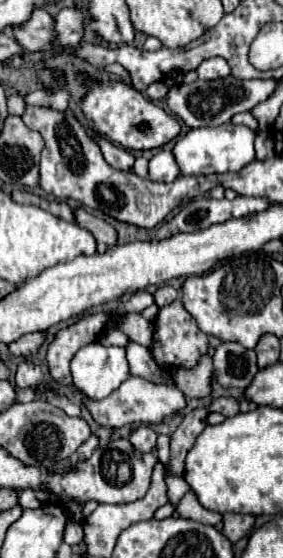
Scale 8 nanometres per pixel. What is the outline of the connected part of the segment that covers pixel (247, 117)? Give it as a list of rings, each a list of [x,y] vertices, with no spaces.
[[[239,113],[239,115],[235,115],[233,123],[235,123],[235,125],[247,125],[247,127],[249,127],[253,133],[259,133],[257,119],[255,119],[251,113]]]

